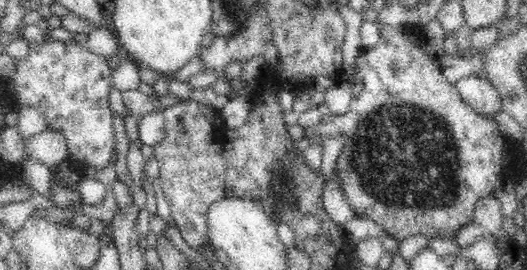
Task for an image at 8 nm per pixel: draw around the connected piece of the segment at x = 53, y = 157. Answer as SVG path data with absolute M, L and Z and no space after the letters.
M44 130L33 135L26 140L24 150L20 163L23 163L24 157L32 157L50 170L67 159L65 139L62 139L56 130Z

